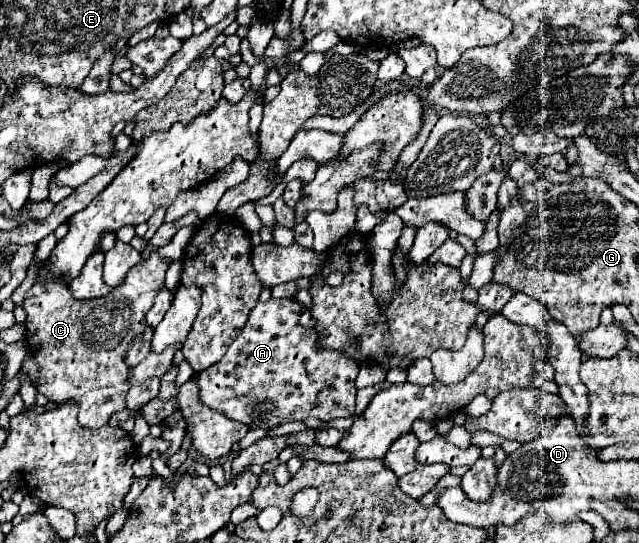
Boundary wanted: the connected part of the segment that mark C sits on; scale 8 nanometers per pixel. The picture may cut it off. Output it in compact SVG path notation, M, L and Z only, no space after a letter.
M153 247L153 251L149 253L147 259L141 259L141 263L137 263L123 279L123 283L119 287L115 287L111 293L107 293L105 297L97 297L97 299L73 299L69 283L65 277L57 277L51 275L51 267L49 259L39 261L33 255L31 265L37 265L37 279L33 283L33 287L27 291L23 307L27 311L27 345L39 365L39 373L37 373L37 381L35 381L35 389L37 393L45 395L49 401L53 403L63 403L63 401L75 401L79 403L79 423L83 427L103 427L113 413L127 409L125 403L125 395L129 391L129 371L131 367L125 361L125 351L131 345L131 341L141 335L147 327L145 315L151 309L153 299L157 297L157 293L163 289L165 283L165 271L171 265L169 259L161 257L159 247Z

